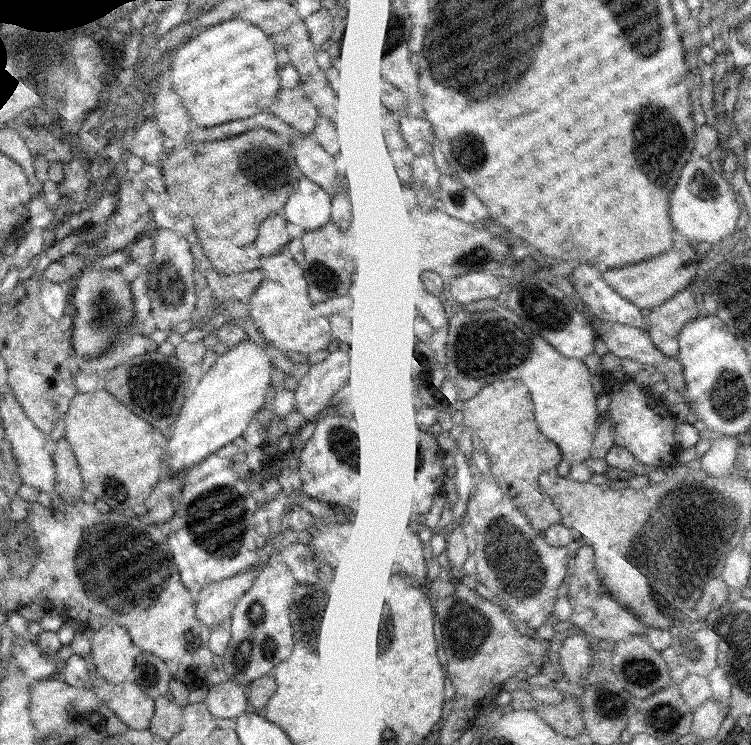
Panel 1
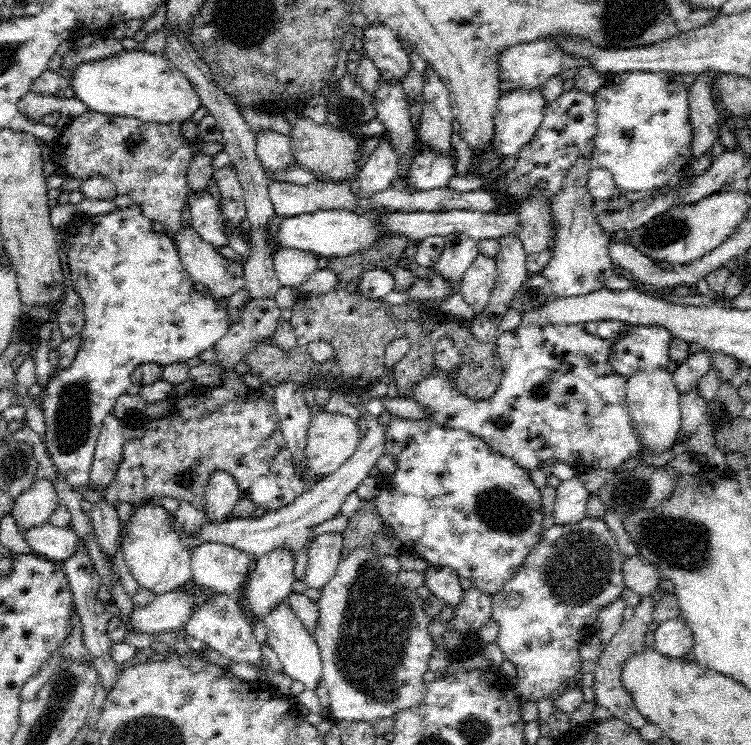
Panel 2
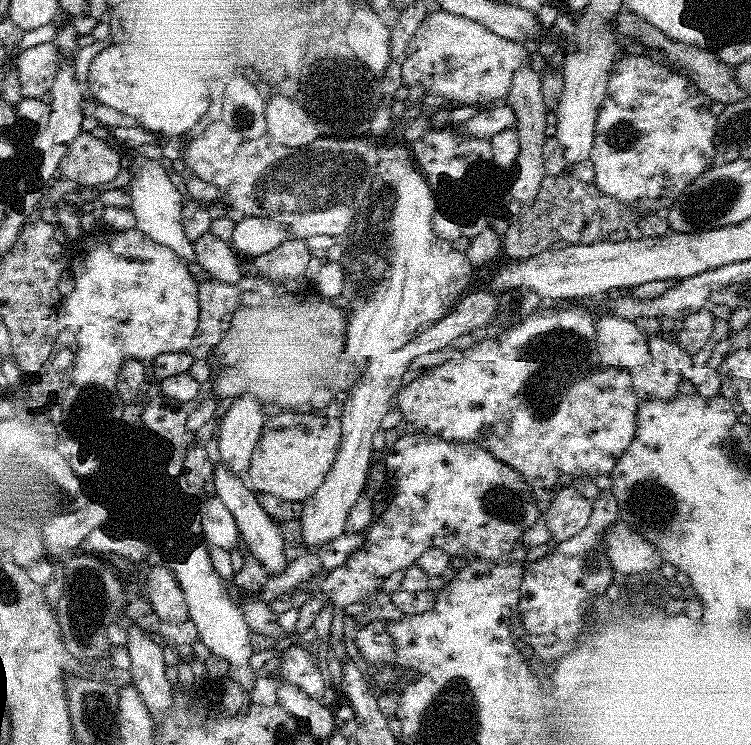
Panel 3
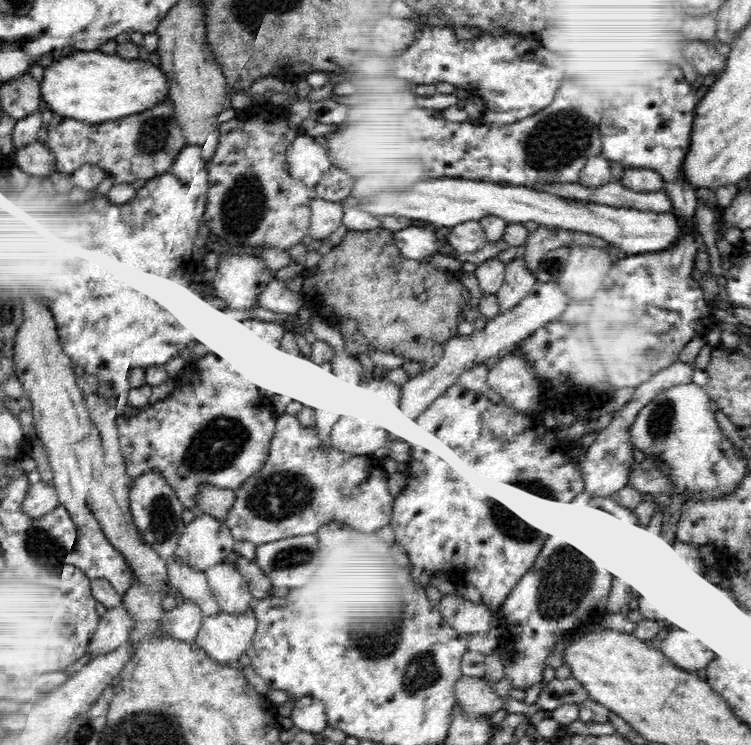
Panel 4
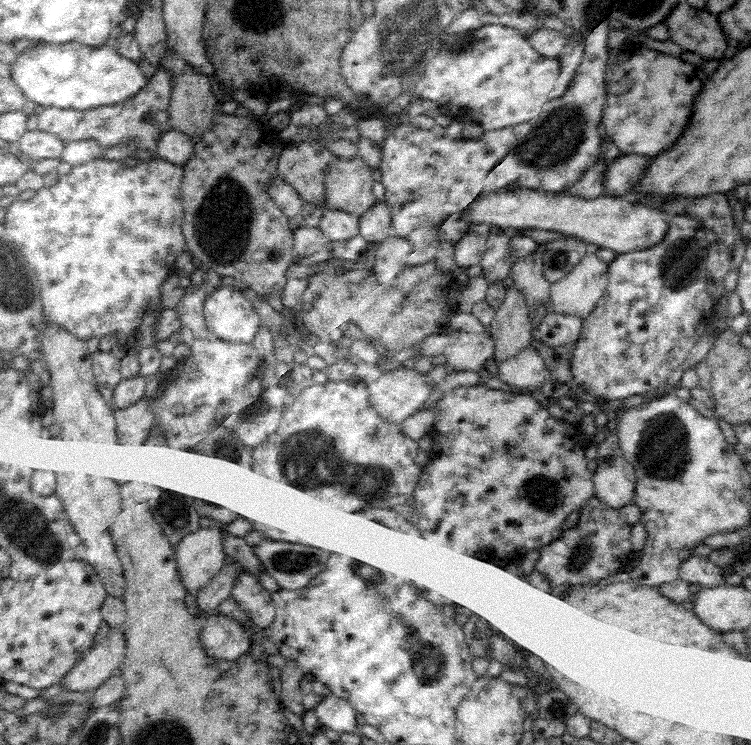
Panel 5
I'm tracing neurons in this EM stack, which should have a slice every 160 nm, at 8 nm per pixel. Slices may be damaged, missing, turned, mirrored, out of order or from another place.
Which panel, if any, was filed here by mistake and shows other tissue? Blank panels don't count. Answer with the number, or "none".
1

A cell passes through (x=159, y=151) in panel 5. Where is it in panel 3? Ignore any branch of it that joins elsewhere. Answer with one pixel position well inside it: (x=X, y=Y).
(x=212, y=254)

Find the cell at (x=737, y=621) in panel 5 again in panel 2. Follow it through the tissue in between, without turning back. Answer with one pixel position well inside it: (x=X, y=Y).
(x=674, y=638)

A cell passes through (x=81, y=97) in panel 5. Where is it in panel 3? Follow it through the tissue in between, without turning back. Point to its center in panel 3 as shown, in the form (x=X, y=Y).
(x=163, y=99)

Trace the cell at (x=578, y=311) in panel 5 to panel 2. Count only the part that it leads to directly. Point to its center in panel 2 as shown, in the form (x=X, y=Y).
(x=581, y=264)

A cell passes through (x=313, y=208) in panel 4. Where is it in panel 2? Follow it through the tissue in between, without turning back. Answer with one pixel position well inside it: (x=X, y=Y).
(x=293, y=267)

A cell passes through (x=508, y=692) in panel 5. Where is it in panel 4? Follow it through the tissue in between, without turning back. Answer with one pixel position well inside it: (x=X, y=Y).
(x=475, y=694)

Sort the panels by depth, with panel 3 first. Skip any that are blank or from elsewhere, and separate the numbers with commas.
3, 2, 4, 5

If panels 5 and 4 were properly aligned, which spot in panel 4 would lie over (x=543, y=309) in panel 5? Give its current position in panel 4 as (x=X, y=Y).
(x=541, y=307)

